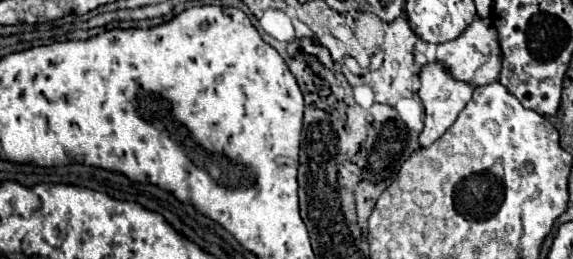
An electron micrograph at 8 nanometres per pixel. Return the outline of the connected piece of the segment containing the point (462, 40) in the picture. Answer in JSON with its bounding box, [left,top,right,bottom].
[437,17,501,85]

